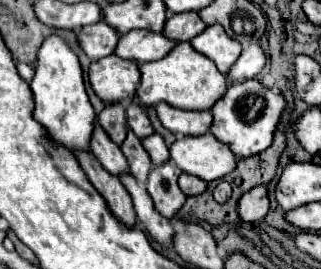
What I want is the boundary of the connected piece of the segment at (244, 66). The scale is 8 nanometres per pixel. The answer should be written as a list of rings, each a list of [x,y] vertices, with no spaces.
[[[252,42],[250,46],[244,48],[244,52],[240,54],[240,58],[232,66],[230,78],[236,80],[236,82],[244,82],[248,78],[256,78],[262,72],[266,60],[268,60],[266,50],[258,42]]]

